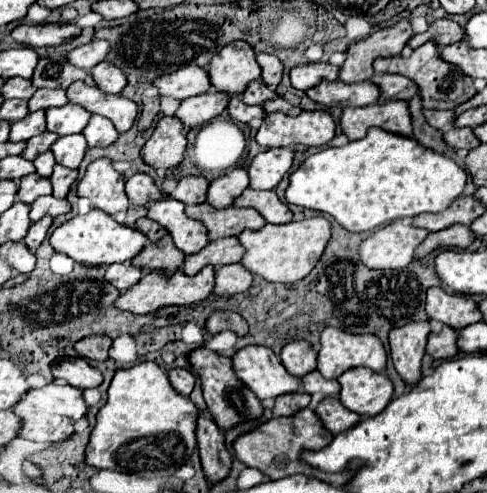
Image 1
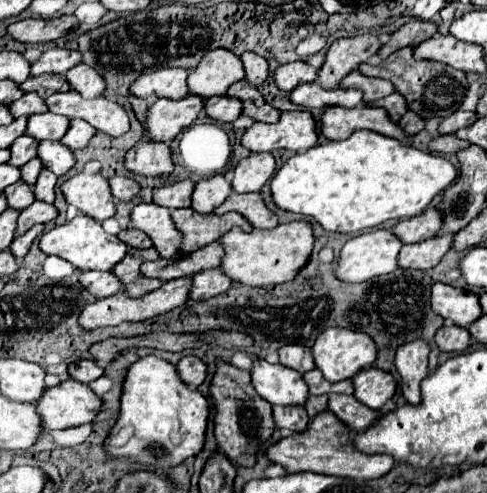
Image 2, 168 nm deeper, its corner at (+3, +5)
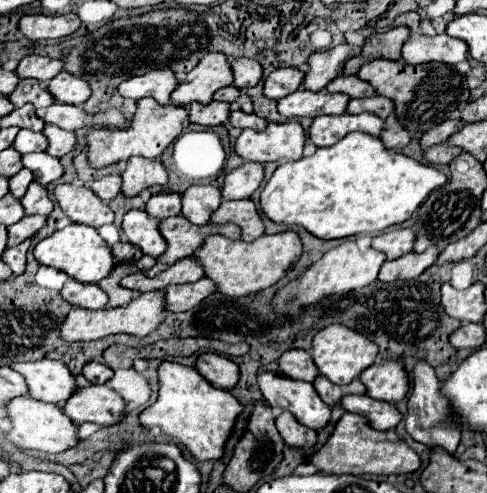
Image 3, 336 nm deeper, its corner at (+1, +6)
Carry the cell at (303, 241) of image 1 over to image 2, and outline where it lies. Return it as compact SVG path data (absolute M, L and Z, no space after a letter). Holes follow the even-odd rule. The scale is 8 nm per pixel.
M292 221L286 225L278 225L270 231L254 229L250 233L244 233L242 229L234 227L226 235L222 235L218 243L224 247L220 269L226 277L230 277L234 283L242 283L248 287L268 287L294 279L294 275L306 265L310 257L314 237L308 223Z

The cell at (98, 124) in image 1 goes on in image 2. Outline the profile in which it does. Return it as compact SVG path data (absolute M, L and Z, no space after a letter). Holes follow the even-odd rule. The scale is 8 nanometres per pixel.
M70 121L70 127L66 131L66 135L60 139L62 145L66 145L68 149L82 149L88 145L88 141L94 137L94 129L90 129L90 125L86 125L86 121Z

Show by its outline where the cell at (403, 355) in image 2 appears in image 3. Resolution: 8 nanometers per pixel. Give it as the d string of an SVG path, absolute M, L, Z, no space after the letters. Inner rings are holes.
M420 360L420 364L414 366L414 386L412 386L412 392L410 392L410 398L408 398L406 432L418 442L422 442L426 446L442 446L450 454L454 454L458 444L460 444L460 430L450 424L448 402L440 394L440 382L434 374L434 368L424 364L422 360Z

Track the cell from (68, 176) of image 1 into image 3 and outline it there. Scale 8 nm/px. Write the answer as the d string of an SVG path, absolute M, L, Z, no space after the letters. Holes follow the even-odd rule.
M36 180L28 186L28 192L22 198L22 206L26 208L26 214L44 214L48 216L52 212L52 200L48 198L46 186L36 184Z

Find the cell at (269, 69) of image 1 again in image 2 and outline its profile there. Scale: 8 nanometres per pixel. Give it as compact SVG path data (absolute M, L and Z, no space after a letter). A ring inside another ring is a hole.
M242 53L240 61L242 61L244 71L246 71L246 81L250 85L254 85L254 87L260 87L266 81L266 77L268 77L266 59L256 55L256 53Z

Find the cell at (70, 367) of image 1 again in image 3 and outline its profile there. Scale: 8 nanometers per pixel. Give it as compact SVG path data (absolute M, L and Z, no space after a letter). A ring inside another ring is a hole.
M88 362L82 370L82 374L86 376L86 380L90 384L104 384L114 372L104 364L104 362Z

